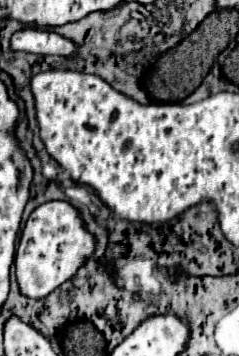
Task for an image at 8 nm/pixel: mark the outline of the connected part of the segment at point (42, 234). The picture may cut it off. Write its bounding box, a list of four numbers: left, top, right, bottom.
[16,200,96,298]

